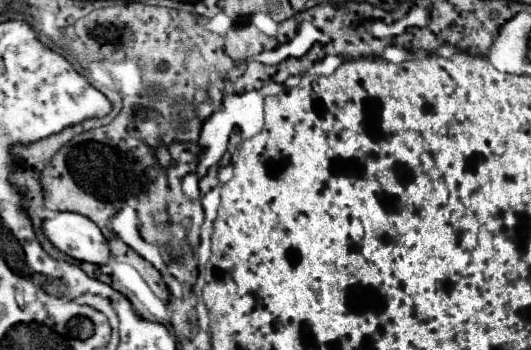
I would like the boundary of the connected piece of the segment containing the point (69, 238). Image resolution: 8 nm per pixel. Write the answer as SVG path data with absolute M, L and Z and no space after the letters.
M57 213L57 217L43 223L47 239L63 253L77 261L105 265L111 257L109 243L101 229L85 215Z

